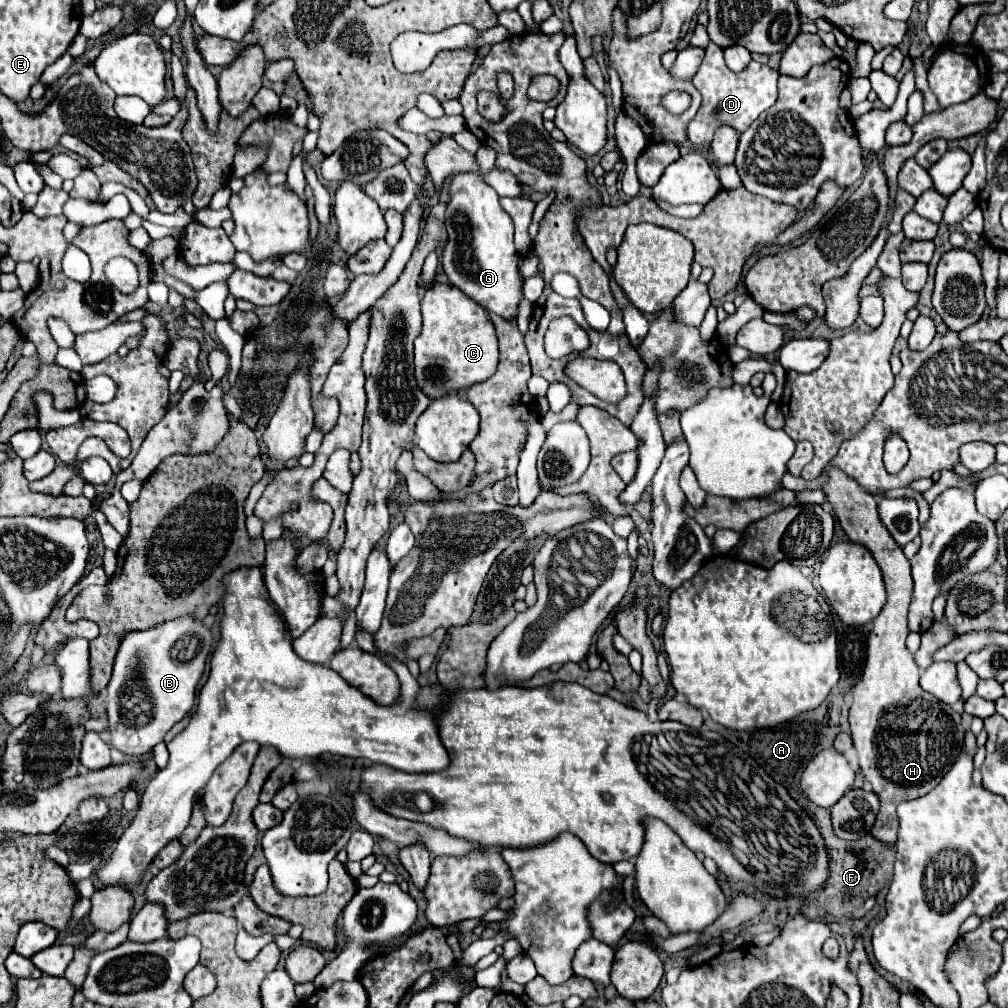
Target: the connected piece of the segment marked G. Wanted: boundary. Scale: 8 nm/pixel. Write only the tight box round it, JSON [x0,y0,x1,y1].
[441,173,523,319]

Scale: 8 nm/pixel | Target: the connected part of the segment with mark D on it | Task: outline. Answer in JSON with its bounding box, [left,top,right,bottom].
[687,43,779,147]

